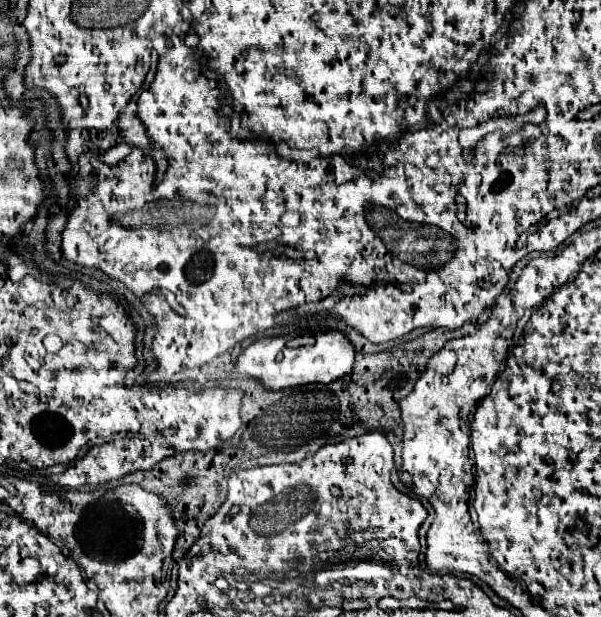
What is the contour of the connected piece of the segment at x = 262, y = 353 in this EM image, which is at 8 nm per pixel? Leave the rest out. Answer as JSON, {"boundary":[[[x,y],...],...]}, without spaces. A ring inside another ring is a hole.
{"boundary":[[[334,329],[318,331],[314,345],[298,347],[298,349],[290,349],[286,345],[288,339],[290,335],[258,339],[250,347],[246,347],[244,353],[238,357],[236,371],[252,375],[258,381],[262,381],[268,389],[276,389],[276,391],[286,389],[286,387],[296,387],[296,385],[336,381],[340,377],[346,377],[352,371],[356,351],[342,331],[334,331]]]}

